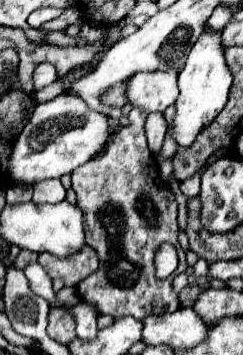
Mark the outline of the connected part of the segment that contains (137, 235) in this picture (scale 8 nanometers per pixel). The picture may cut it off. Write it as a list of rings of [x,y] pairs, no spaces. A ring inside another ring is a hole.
[[[132,108],[132,112],[128,114],[130,126],[120,128],[116,132],[116,136],[112,138],[112,144],[108,144],[108,150],[100,158],[86,162],[72,172],[72,190],[78,196],[76,204],[84,214],[86,244],[92,246],[100,258],[100,268],[78,284],[78,294],[82,296],[82,300],[96,304],[98,314],[108,314],[112,318],[132,316],[132,318],[142,320],[148,314],[174,312],[180,306],[178,294],[172,290],[172,280],[176,274],[168,276],[166,280],[156,280],[156,276],[154,276],[154,254],[162,242],[170,242],[176,246],[178,256],[180,256],[180,266],[178,266],[180,270],[178,272],[184,272],[188,268],[186,254],[180,248],[178,238],[176,238],[178,236],[176,198],[168,190],[168,186],[160,180],[156,158],[152,156],[152,152],[148,150],[148,144],[146,144],[146,136],[144,136],[146,116],[148,116],[148,112]]]

